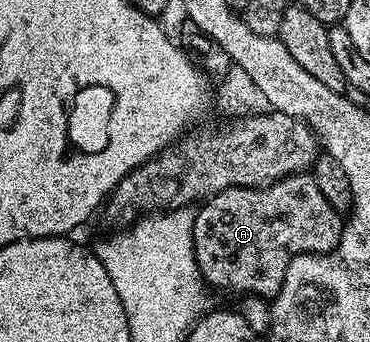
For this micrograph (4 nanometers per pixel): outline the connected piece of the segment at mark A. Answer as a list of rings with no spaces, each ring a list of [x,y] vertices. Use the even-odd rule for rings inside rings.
[[[298,174],[295,176],[285,176],[281,180],[276,180],[274,184],[265,185],[264,188],[228,188],[219,194],[208,197],[196,209],[193,218],[193,253],[197,259],[201,276],[204,277],[207,285],[212,286],[214,289],[215,287],[230,288],[233,292],[254,292],[251,293],[254,297],[269,298],[280,290],[287,266],[293,261],[294,256],[302,256],[305,252],[330,252],[341,241],[342,227],[342,213],[336,212],[331,206],[331,202],[327,202],[327,198],[323,198],[322,192],[319,191],[319,186],[315,186],[312,175]]]

